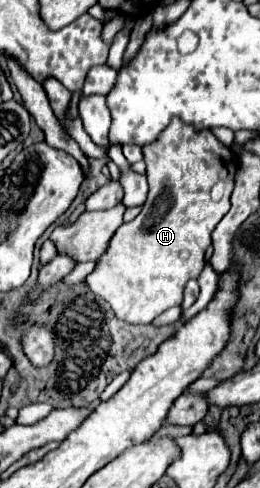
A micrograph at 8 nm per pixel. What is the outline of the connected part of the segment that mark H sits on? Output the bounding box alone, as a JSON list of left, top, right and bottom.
[87,120,237,324]

